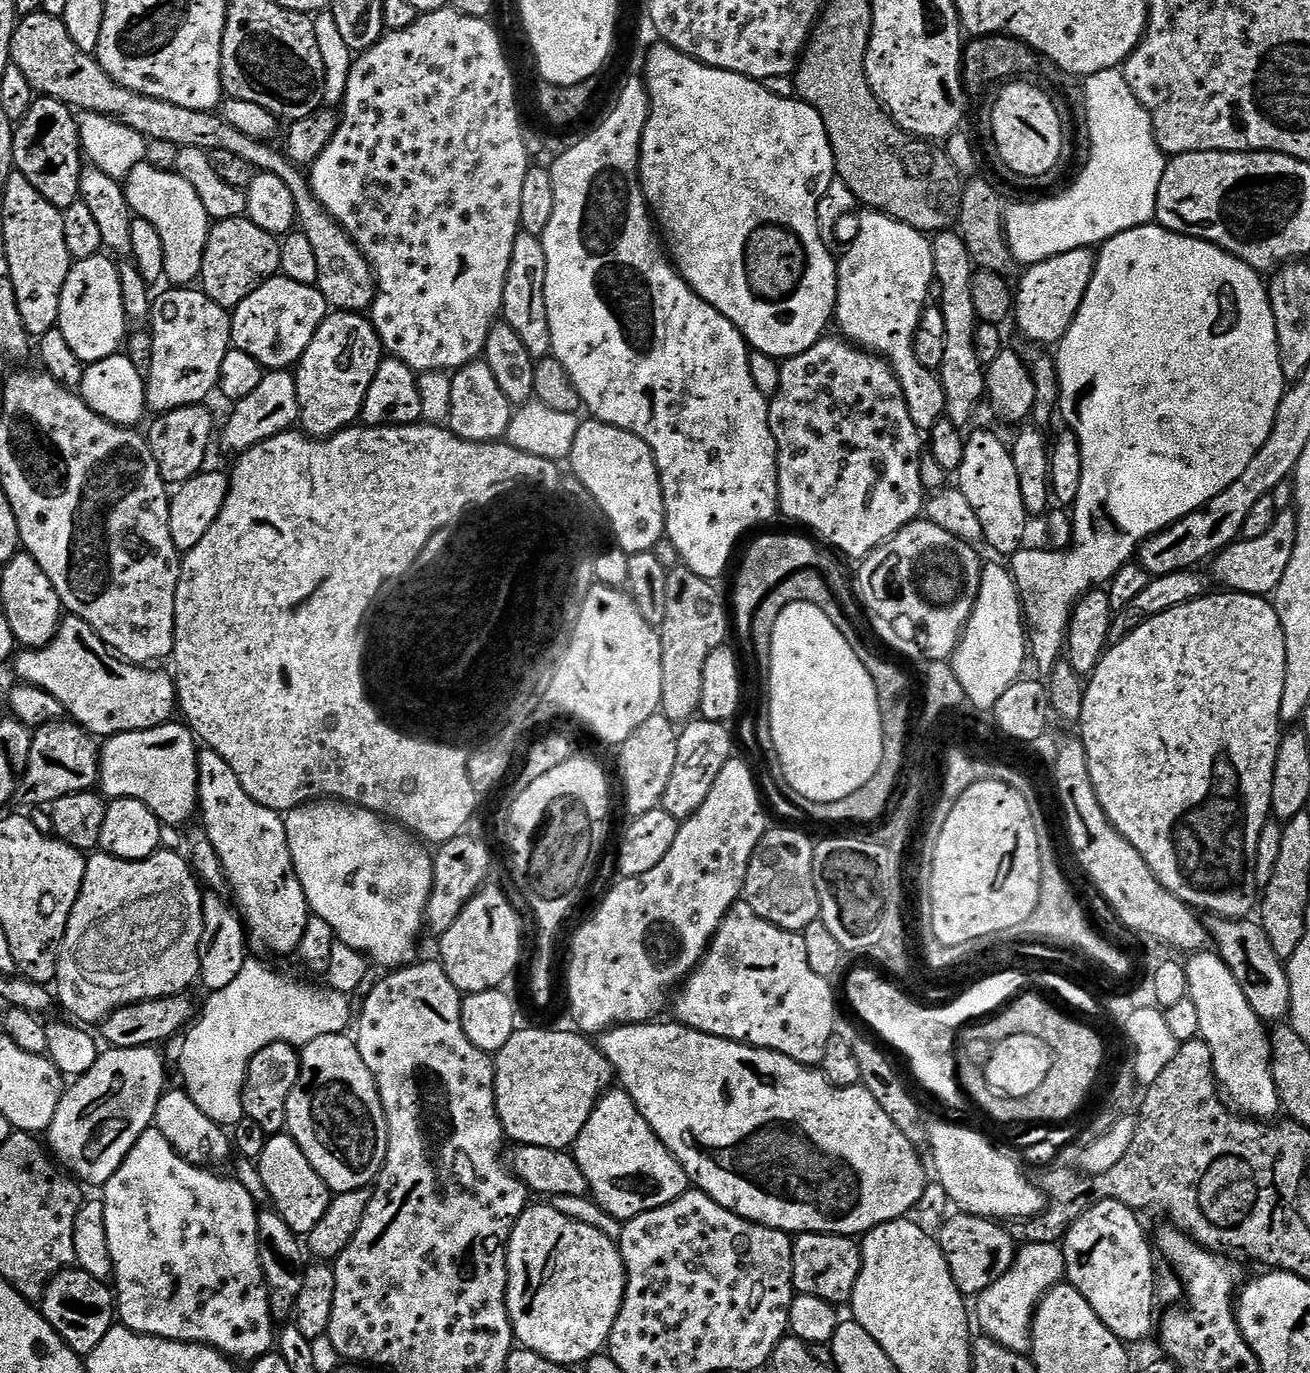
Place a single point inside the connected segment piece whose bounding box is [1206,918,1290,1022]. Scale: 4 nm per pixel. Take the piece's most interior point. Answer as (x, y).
(1262, 977)

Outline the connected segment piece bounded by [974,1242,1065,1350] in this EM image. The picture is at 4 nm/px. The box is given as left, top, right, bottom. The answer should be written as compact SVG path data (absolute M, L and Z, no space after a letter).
M1025 1243L1017 1251L1012 1258L1012 1263L1008 1265L1008 1270L1002 1274L1002 1278L998 1278L998 1282L994 1282L989 1288L975 1297L976 1304L976 1320L974 1316L974 1324L981 1328L983 1335L993 1343L999 1344L1003 1348L1009 1350L1020 1350L1025 1347L1026 1341L1030 1336L1030 1327L1032 1317L1036 1313L1036 1307L1043 1298L1056 1284L1061 1283L1062 1277L1065 1275L1064 1270L1064 1253L1055 1244L1033 1244Z

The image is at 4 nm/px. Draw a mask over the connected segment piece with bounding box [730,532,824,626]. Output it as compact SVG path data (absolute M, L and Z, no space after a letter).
M772 532L768 536L769 544L760 544L757 548L745 550L744 557L741 558L740 565L736 568L736 577L732 580L730 616L733 621L741 620L744 626L751 625L760 603L787 576L792 576L795 572L816 570L821 567L819 564L823 562L824 556L816 549L817 541L807 535L804 536L791 536L788 532Z

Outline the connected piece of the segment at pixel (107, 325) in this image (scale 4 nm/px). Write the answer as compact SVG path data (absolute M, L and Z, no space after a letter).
M111 255L91 256L73 263L62 286L56 323L70 350L78 354L85 366L115 356L121 351L120 343L128 332L130 321L124 312L118 264Z

